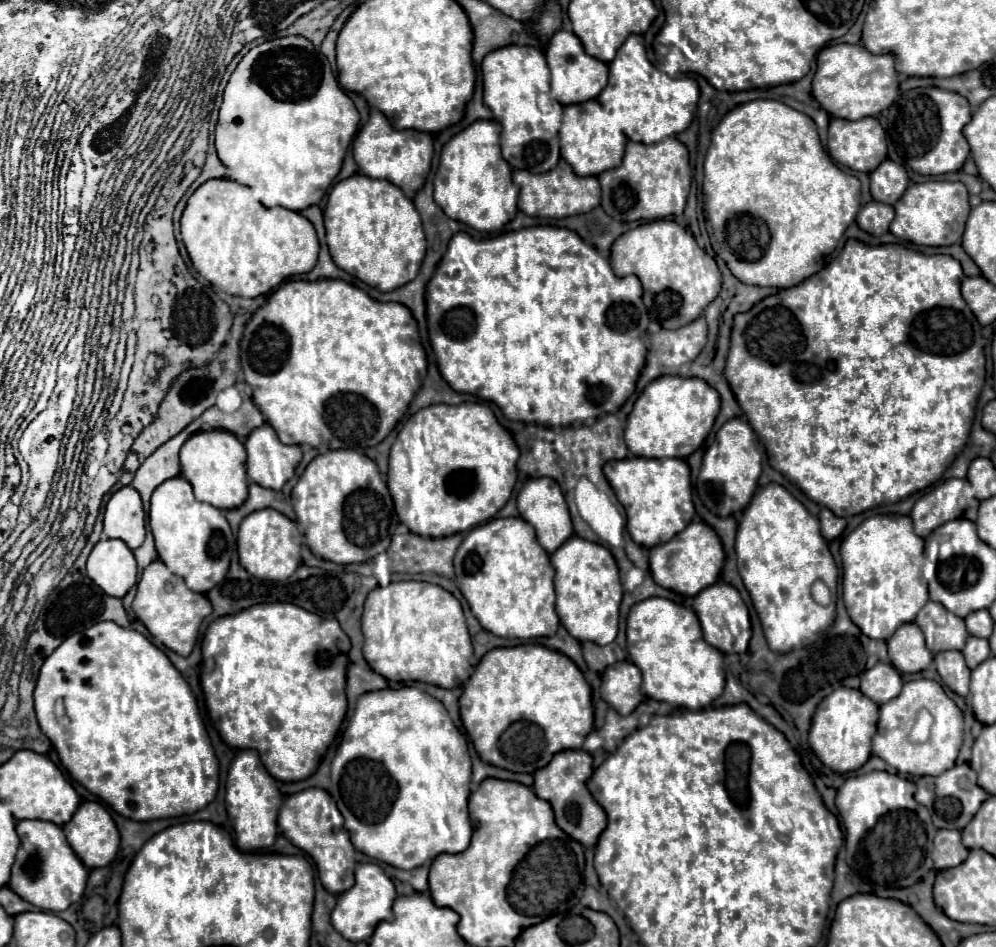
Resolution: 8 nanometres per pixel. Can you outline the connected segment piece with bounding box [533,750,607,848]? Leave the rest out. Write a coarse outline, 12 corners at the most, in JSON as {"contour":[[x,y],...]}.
{"contour":[[555,754],[537,770],[537,798],[585,848],[607,826],[587,790],[593,758]]}

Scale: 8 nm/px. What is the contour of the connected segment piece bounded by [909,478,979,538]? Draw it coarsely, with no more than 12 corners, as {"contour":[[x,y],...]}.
{"contour":[[951,478],[923,494],[909,516],[927,538],[947,520],[975,520],[979,500]]}

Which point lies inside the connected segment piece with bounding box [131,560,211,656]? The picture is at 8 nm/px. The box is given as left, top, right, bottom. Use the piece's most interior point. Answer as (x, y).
(172, 613)

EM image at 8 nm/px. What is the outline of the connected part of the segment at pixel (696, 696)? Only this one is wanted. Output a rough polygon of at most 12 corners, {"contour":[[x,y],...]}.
{"contour":[[647,598],[627,616],[629,660],[653,700],[703,710],[723,654],[695,612]]}

